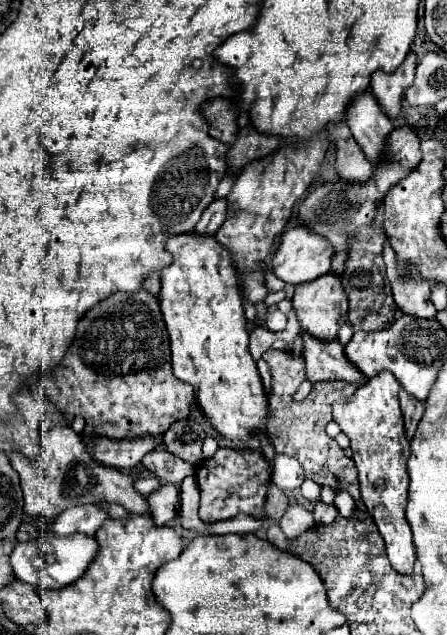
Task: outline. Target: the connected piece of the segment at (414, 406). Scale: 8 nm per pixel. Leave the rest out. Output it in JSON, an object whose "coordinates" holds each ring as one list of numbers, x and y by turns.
{"coordinates":[[399,392,399,402,401,402,403,418,405,418,405,434,407,434,407,440,411,440,419,424,419,416,423,416,423,404,419,400,411,400,407,392]]}

